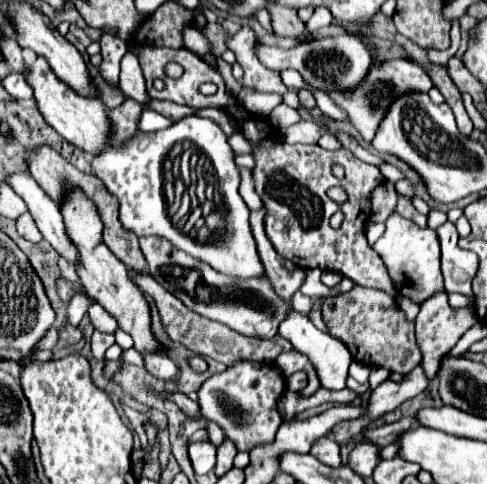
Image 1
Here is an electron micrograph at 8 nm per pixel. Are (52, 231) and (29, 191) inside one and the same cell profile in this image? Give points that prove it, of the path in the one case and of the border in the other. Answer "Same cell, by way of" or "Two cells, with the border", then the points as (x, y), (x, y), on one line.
Same cell, by way of (46, 212)

